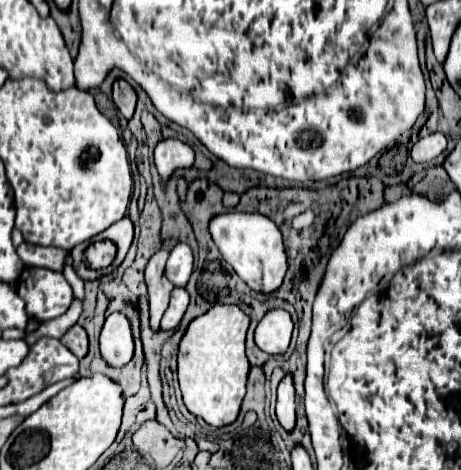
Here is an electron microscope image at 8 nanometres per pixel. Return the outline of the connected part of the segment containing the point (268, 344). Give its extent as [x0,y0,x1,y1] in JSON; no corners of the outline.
[255,307,293,355]

